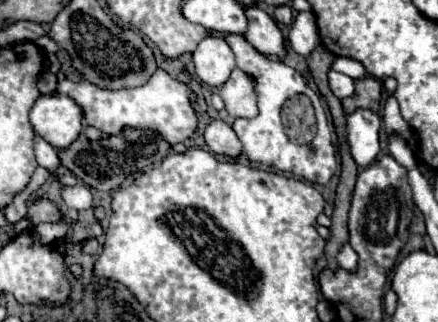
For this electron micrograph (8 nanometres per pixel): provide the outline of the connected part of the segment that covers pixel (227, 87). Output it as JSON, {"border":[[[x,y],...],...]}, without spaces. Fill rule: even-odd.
{"border":[[[238,66],[232,70],[228,82],[218,90],[226,104],[226,112],[234,118],[254,118],[258,114],[256,108],[256,92],[254,80],[250,74],[244,74]]]}

